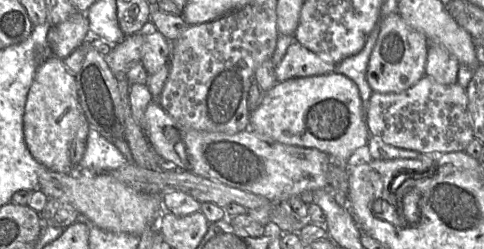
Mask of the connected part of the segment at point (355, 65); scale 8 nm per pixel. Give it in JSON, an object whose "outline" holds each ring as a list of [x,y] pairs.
{"outline":[[[378,19],[373,30],[368,35],[363,49],[359,53],[343,59],[336,65],[335,69],[357,85],[362,101],[365,122],[369,98],[373,92],[366,79],[367,62],[370,59],[383,21]]]}

